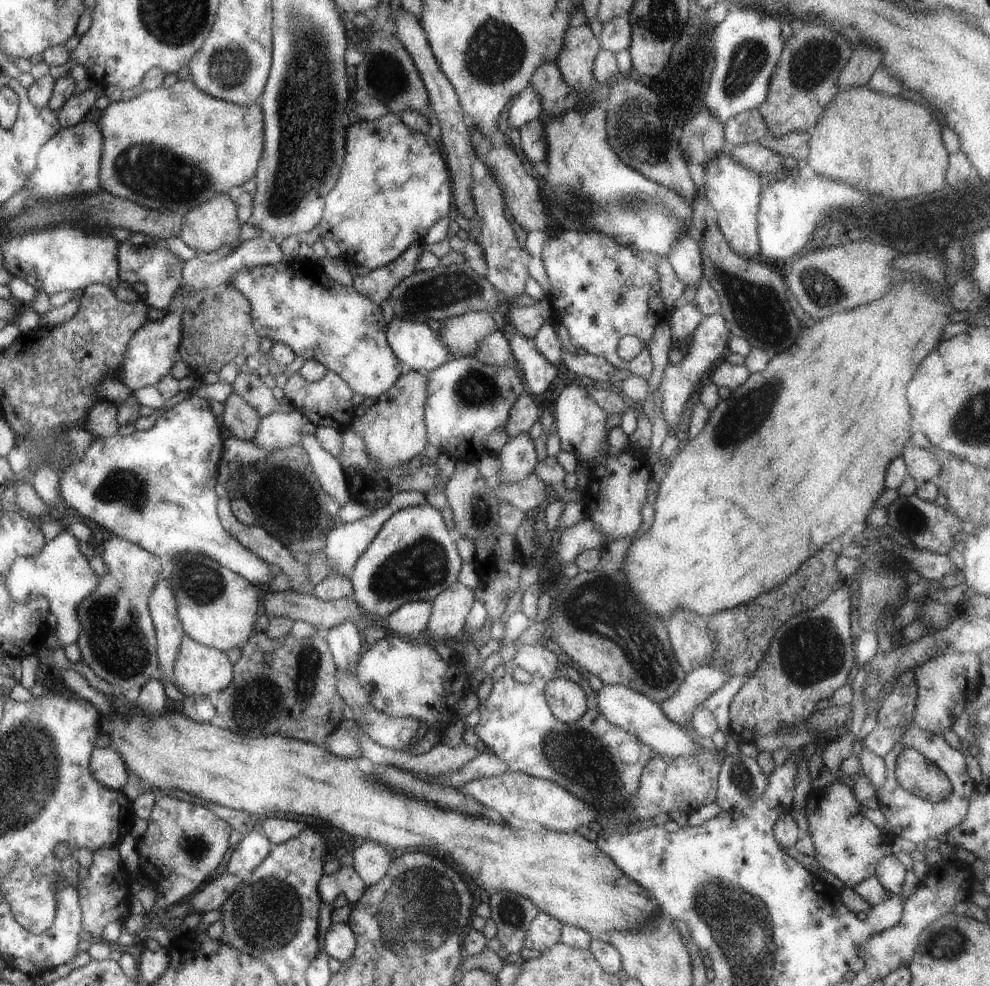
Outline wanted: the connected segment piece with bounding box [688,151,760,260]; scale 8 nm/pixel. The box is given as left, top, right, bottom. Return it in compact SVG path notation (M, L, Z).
M728 151L716 153L703 167L689 166L688 173L697 187L703 186L703 195L717 215L715 216L716 227L727 241L729 248L747 259L759 259L756 233L756 212L760 195L759 174L740 165Z

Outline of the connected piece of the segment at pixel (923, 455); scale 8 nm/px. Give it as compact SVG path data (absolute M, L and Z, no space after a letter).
M907 442L903 447L903 459L906 474L909 474L917 484L922 484L929 479L935 480L940 466L934 460L934 451L915 447Z

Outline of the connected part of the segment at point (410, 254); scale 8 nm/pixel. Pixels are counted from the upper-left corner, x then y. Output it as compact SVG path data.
M423 238L415 240L385 266L370 270L365 276L353 277L352 287L380 308L381 302L388 298L391 289L414 271L415 262L422 254L423 244Z

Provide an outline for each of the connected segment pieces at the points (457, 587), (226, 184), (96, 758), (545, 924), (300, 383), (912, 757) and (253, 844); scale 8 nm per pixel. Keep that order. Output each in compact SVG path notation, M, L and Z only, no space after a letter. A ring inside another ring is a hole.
M456 580L430 602L427 630L451 641L455 634L463 630L467 613L474 602L474 592Z
M189 78L179 79L171 87L157 87L153 90L146 90L140 96L131 98L131 100L111 101L105 109L100 111L96 121L100 128L103 142L98 170L98 185L101 190L137 203L142 207L153 210L154 212L170 212L181 214L197 205L207 202L212 196L225 193L231 186L241 186L245 181L251 179L256 171L257 162L261 158L261 140L263 140L263 118L261 118L261 109L257 104L251 106L237 106L233 103L221 100L217 97L205 94L200 91Z
M110 747L94 748L89 756L89 770L95 782L110 790L121 790L127 782L127 772L121 756Z
M538 912L537 916L528 924L527 932L524 934L523 948L543 952L546 948L559 941L560 928L562 924L549 914Z
M296 371L286 379L281 392L293 410L299 411L314 427L331 427L341 433L352 423L354 415L350 397L353 392L334 371L327 371L321 380L314 382L307 382Z
M905 745L899 752L895 780L908 793L931 802L941 802L951 792L951 783L940 766L925 760L915 745Z
M253 830L246 835L242 835L237 846L231 850L231 853L228 855L229 859L226 862L225 870L231 874L248 874L269 854L270 850L271 843L262 834Z

